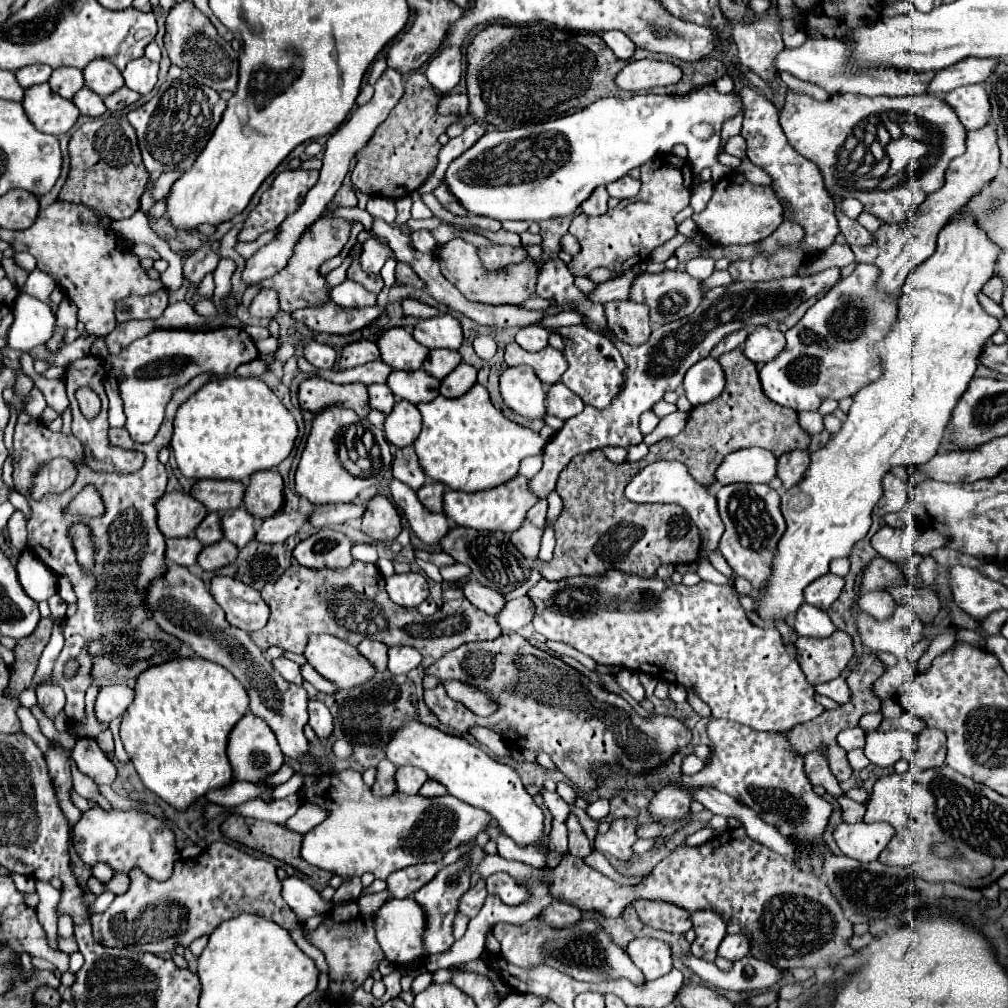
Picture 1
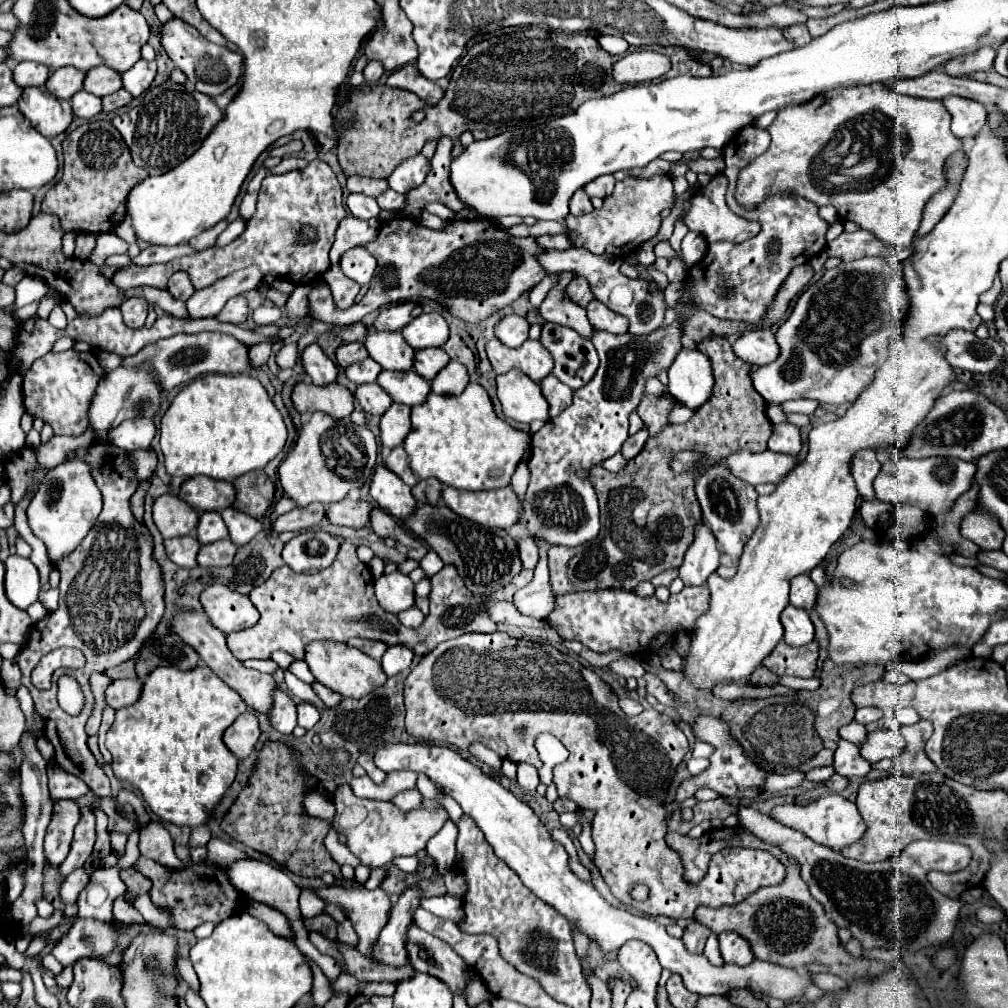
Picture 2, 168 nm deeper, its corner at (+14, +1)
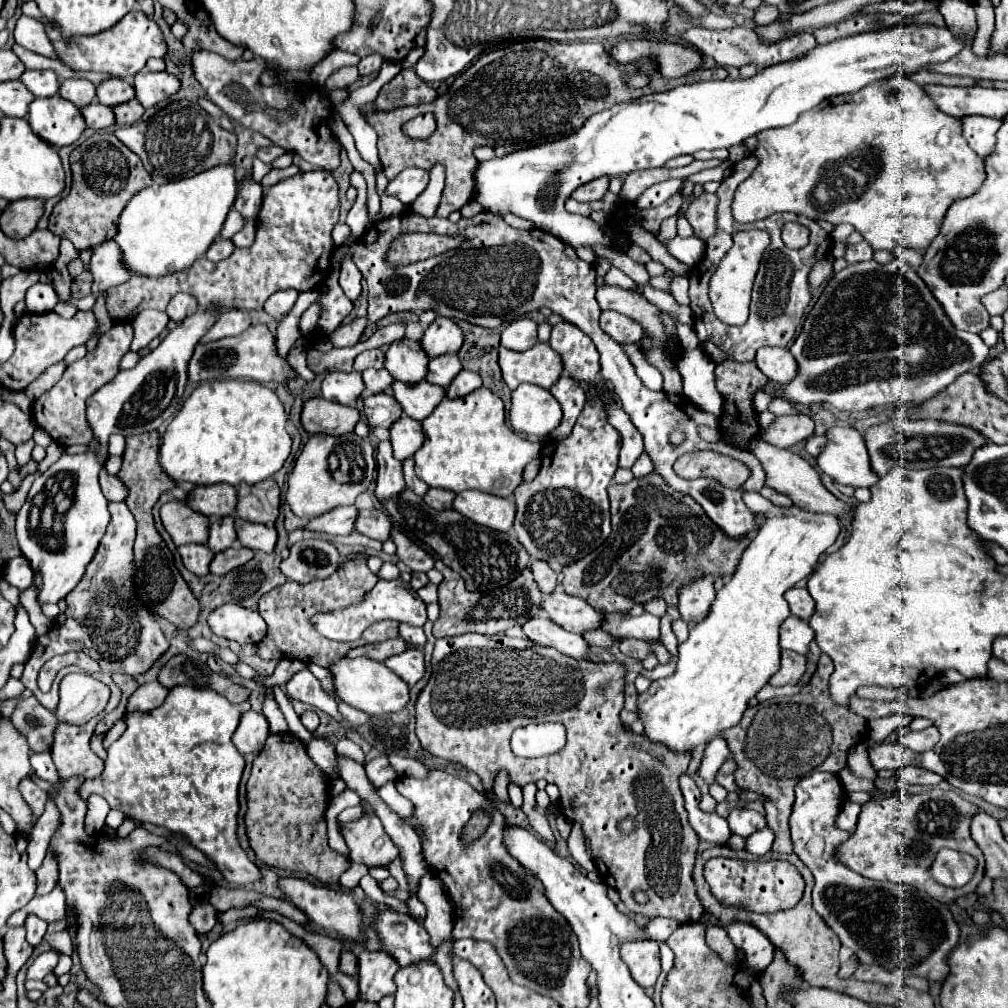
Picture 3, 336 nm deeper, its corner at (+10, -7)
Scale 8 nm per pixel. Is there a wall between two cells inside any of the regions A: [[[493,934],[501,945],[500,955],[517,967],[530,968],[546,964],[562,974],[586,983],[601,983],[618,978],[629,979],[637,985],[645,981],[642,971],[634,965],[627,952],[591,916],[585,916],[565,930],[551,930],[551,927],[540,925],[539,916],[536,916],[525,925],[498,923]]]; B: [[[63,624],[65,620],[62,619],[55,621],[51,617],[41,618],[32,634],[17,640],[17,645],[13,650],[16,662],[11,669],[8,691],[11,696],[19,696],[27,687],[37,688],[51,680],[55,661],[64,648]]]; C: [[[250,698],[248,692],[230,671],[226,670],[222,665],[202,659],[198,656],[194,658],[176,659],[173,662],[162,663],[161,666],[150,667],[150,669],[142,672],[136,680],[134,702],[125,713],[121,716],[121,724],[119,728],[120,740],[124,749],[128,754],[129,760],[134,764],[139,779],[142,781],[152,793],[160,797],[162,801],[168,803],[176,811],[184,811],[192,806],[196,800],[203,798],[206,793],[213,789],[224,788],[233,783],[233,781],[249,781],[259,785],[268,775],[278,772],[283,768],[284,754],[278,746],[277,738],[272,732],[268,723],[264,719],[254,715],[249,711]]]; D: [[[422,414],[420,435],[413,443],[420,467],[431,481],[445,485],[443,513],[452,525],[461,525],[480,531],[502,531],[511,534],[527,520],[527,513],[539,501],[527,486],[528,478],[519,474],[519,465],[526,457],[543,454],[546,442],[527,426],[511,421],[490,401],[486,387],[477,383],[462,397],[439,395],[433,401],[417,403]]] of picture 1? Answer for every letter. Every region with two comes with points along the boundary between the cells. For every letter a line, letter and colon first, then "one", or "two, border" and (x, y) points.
A: one
B: two, border (55, 621), (48, 642), (38, 657), (31, 685)
C: two, border (248, 711), (235, 723), (227, 739), (226, 753), (232, 769), (233, 780)
D: two, border (518, 474), (501, 485), (484, 490), (465, 491), (447, 489)

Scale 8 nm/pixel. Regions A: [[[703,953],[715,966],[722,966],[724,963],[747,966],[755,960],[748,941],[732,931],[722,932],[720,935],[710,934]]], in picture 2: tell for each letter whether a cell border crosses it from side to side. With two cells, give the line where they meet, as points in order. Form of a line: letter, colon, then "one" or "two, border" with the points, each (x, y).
A: two, border (718, 935), (719, 954), (724, 962)

